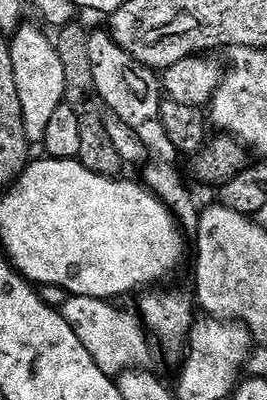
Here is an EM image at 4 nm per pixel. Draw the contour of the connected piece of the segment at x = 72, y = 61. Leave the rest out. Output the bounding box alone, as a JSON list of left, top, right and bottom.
[54,23,121,178]

